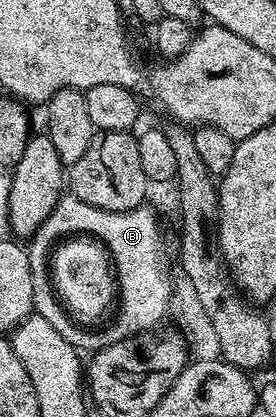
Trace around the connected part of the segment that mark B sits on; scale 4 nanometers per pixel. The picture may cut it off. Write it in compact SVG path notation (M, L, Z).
M71 193L62 194L53 211L56 215L75 217L75 219L69 219L71 221L69 225L73 227L103 229L101 241L107 250L115 253L116 259L120 262L119 281L123 285L123 291L117 323L114 329L108 330L105 335L84 335L79 339L80 350L92 353L111 343L152 332L160 324L157 322L164 315L166 317L170 314L169 299L172 297L175 282L174 276L169 276L169 271L161 260L161 239L157 236L156 213L149 208L149 205L142 205L130 211L99 209L95 205L87 205L87 201L79 201Z

